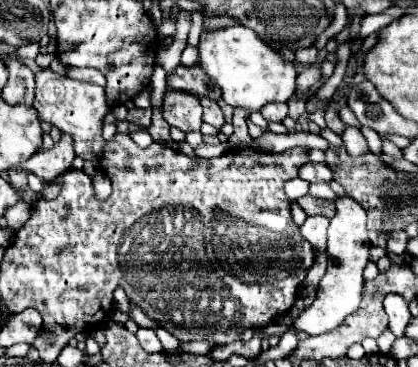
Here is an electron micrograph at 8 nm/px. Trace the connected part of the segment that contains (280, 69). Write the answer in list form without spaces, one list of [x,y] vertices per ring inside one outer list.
[[[231,26],[225,30],[215,30],[215,32],[203,32],[201,42],[199,42],[199,64],[201,68],[213,78],[221,90],[223,90],[223,100],[229,106],[239,106],[245,110],[261,110],[269,102],[289,102],[289,98],[297,90],[297,68],[293,62],[285,60],[281,54],[277,54],[273,48],[269,48],[251,28],[247,26]]]

